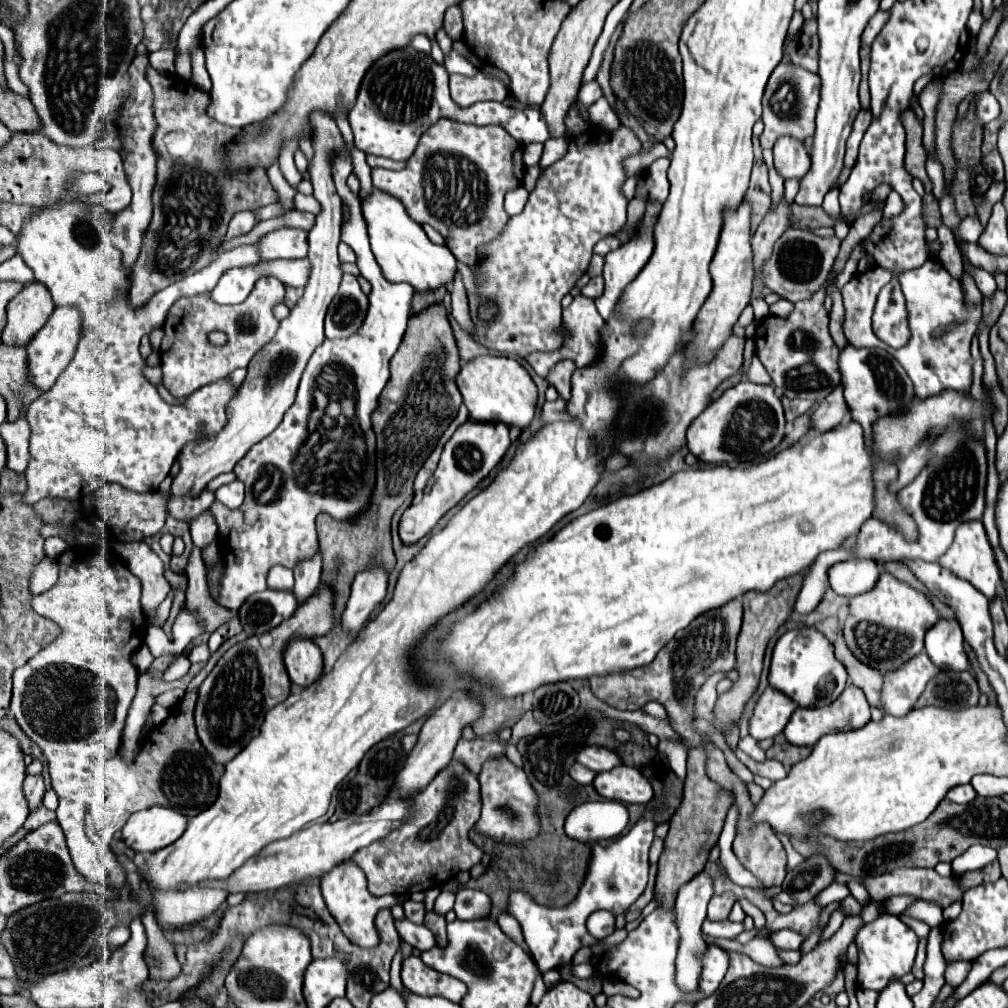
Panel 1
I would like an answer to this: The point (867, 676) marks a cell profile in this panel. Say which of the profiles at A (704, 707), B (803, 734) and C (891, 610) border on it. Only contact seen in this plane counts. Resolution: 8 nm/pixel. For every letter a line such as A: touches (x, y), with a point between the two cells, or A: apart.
A: apart
B: touches (861, 691)
C: touches (859, 659)

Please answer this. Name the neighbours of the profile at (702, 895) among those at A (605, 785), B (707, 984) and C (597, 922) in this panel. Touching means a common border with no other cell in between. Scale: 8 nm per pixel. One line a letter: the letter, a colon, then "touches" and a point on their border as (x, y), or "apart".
A: apart
B: touches (700, 974)
C: apart

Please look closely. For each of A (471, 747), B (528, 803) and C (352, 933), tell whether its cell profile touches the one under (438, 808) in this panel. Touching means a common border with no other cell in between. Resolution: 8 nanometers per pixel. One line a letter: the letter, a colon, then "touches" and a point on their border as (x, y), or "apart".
A: touches (465, 765)
B: touches (480, 805)
C: touches (366, 882)

